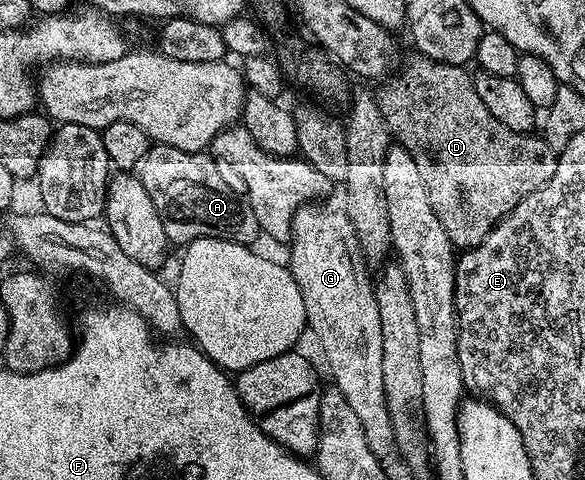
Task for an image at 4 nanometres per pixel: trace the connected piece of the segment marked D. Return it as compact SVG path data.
M416 58L417 60L409 60L405 64L405 69L394 71L392 75L384 81L385 84L381 88L381 92L376 93L377 103L381 106L381 116L385 119L385 126L390 137L393 136L398 145L406 148L407 151L415 158L415 166L419 166L419 174L423 178L423 182L429 191L431 198L431 206L436 210L439 222L447 230L449 241L452 242L454 249L468 250L477 244L485 241L485 233L493 231L498 220L502 220L506 214L519 202L523 202L523 198L527 198L527 194L531 194L535 190L539 190L549 181L555 174L557 169L558 153L548 148L548 144L544 138L537 134L526 134L524 132L516 132L508 128L503 122L499 122L499 118L495 118L495 114L491 114L491 110L487 110L487 106L483 106L483 98L479 98L479 94L473 85L474 77L465 73L466 69L460 64L444 64L438 60L426 60L424 58Z

